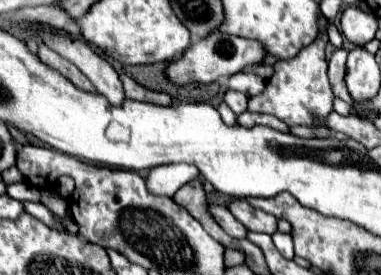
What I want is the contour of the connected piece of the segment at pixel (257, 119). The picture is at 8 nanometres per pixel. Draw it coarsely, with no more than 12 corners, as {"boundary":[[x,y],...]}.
{"boundary":[[244,111],[236,119],[244,127],[266,125],[288,133],[288,125],[272,115]]}

